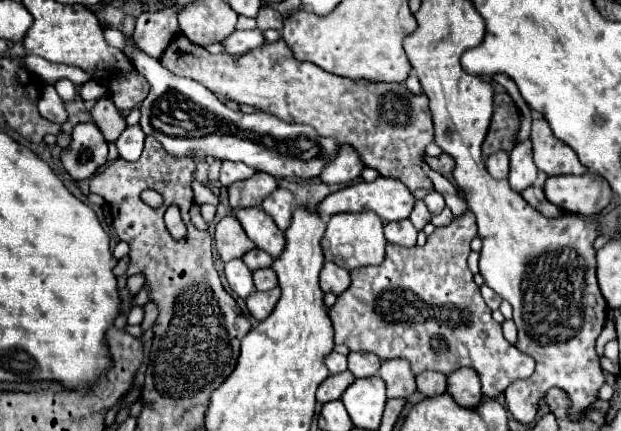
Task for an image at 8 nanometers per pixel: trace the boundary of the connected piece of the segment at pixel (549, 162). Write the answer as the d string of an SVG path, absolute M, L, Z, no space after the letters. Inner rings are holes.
M545 119L533 121L531 143L533 143L535 165L547 175L583 175L587 173L587 167L583 167L575 151L571 151L569 145L565 145L553 135Z

